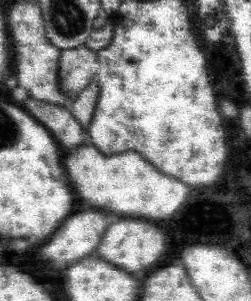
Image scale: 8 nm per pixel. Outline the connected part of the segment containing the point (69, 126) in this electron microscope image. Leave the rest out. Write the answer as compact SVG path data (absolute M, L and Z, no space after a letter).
M27 99L26 102L18 102L19 106L27 108L40 124L43 124L51 134L60 140L60 144L68 150L76 150L82 144L82 130L78 120L66 106L53 105L44 101Z

